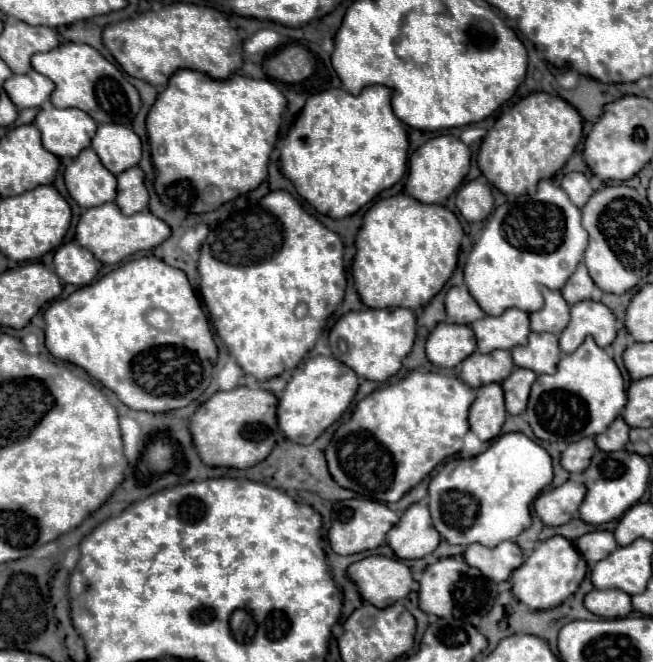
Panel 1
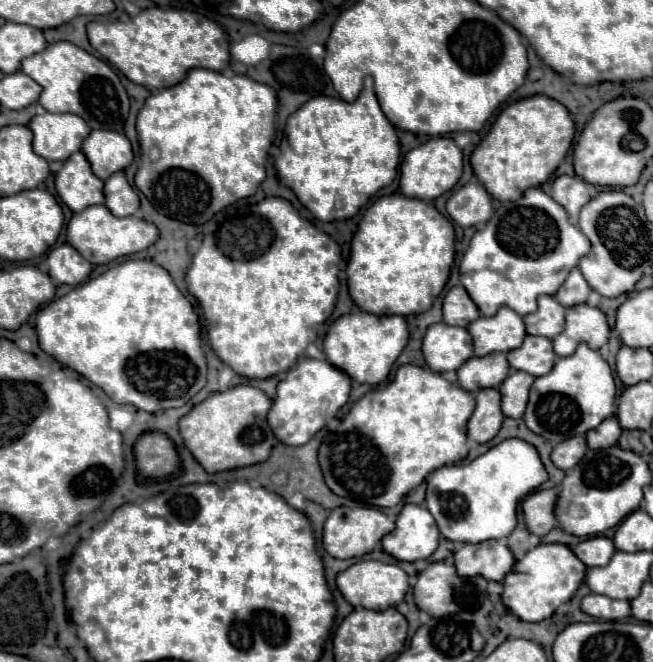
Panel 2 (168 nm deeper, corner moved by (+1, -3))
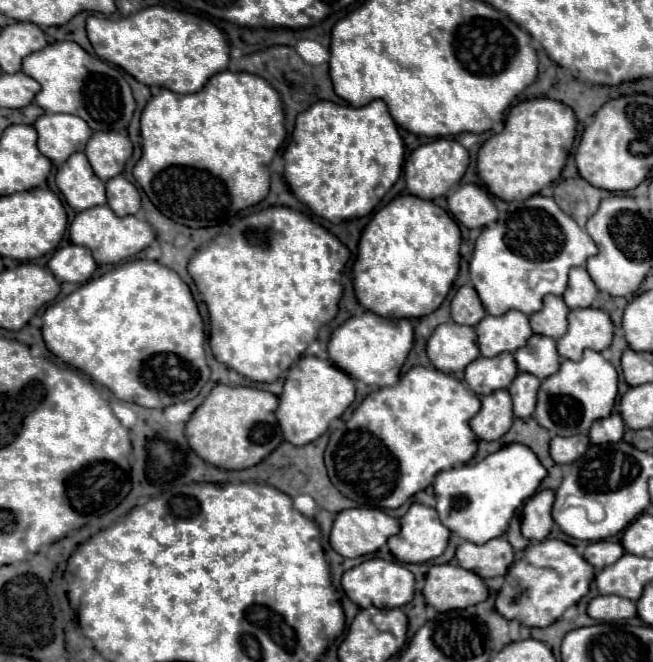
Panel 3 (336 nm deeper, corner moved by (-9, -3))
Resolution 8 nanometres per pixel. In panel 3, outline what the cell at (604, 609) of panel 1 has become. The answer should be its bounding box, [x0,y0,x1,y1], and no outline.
[588,595,636,621]

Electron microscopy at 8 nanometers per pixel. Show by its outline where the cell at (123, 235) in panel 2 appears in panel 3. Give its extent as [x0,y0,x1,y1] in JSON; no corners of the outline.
[70,205,156,263]

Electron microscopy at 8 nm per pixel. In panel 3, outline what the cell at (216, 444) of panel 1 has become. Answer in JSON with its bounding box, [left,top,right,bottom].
[186,385,282,469]

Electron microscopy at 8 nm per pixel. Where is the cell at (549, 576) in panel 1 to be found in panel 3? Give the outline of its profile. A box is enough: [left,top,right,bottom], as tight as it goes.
[496,539,594,627]

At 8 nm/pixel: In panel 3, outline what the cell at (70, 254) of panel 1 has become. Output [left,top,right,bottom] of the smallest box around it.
[48,245,96,283]

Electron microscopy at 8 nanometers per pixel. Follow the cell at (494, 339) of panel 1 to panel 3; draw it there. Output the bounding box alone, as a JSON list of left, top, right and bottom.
[476,311,532,357]

